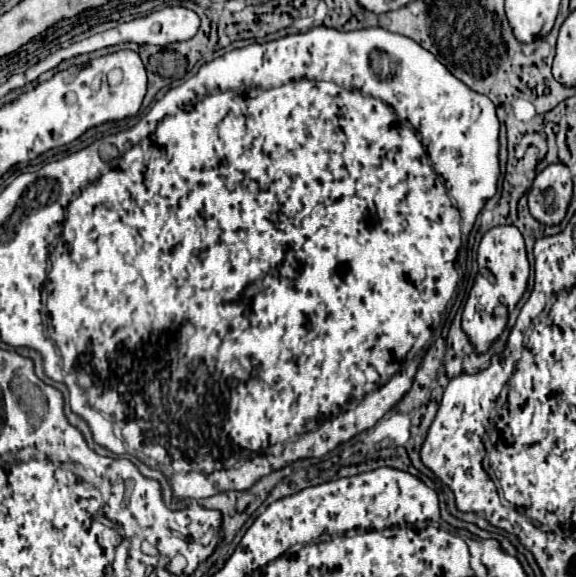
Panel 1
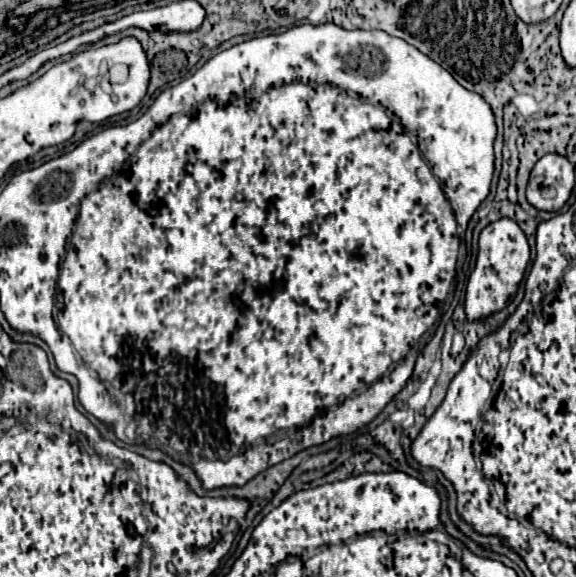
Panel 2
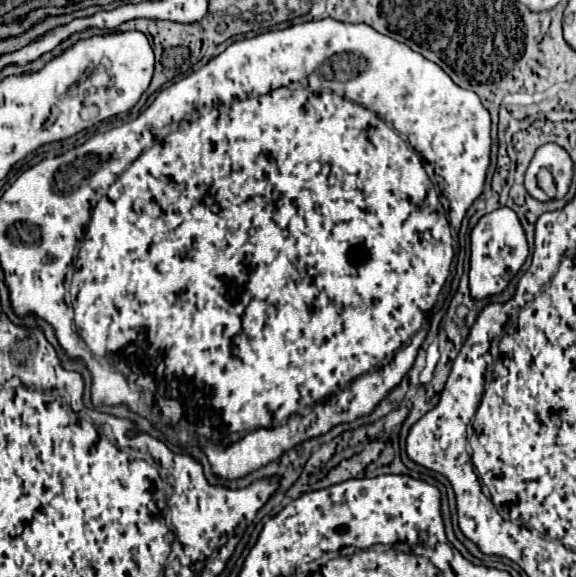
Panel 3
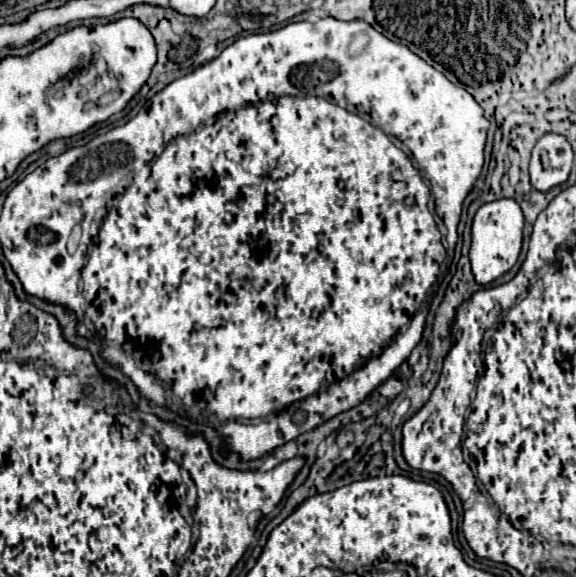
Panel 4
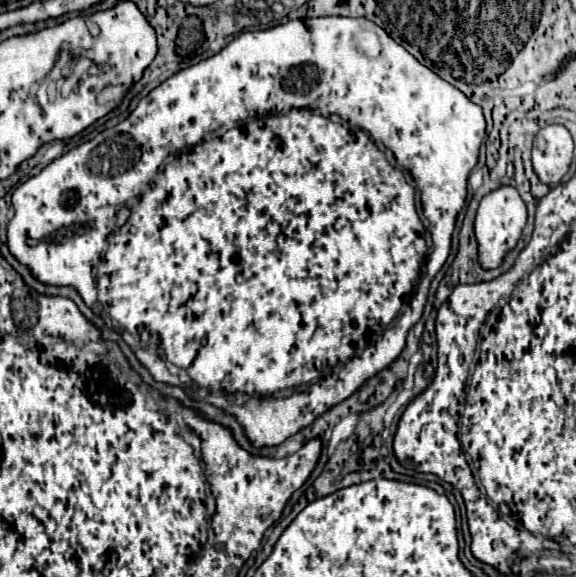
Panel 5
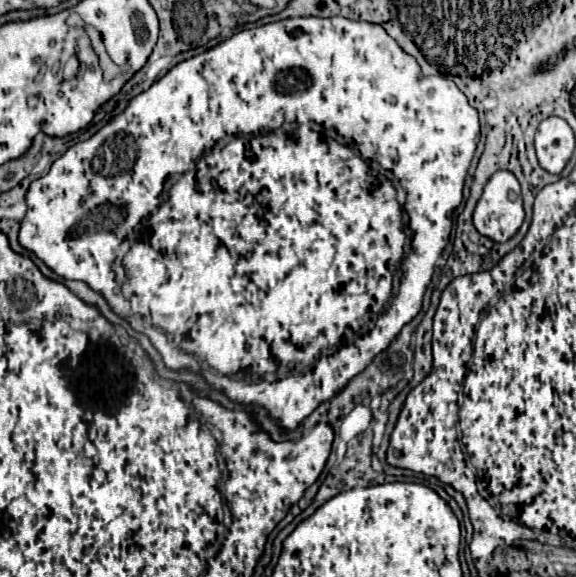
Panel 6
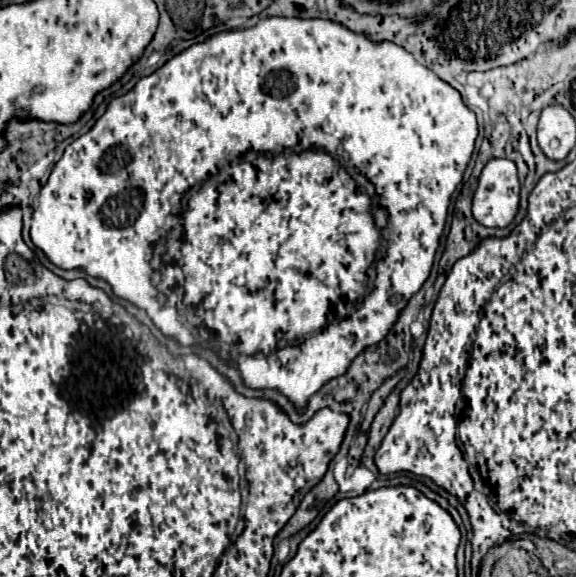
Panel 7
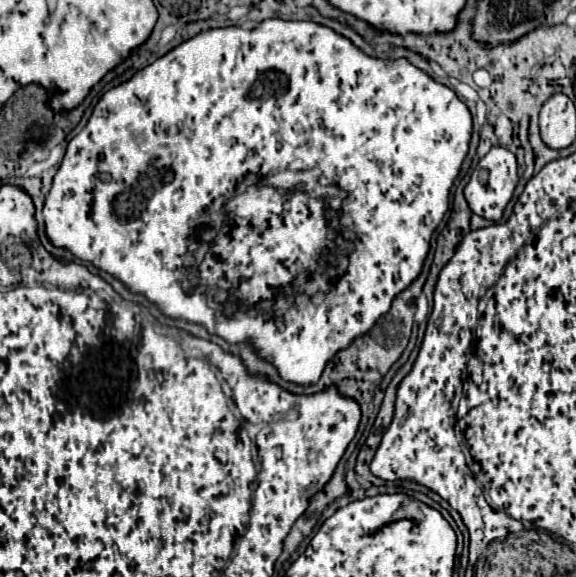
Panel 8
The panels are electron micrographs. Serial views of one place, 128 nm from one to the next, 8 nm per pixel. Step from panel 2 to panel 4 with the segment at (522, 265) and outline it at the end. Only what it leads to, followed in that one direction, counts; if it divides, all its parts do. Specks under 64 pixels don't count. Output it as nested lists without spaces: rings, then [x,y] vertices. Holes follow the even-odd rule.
[[[502,198],[490,204],[484,204],[472,222],[472,246],[470,246],[470,264],[476,284],[486,286],[506,274],[518,260],[524,236],[524,214],[520,206],[510,200]]]

